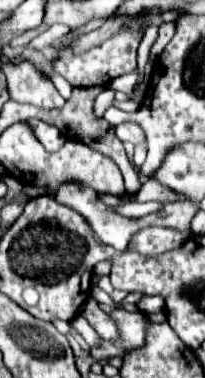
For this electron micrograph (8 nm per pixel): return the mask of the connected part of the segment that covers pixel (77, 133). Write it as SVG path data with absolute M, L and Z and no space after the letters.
M94 86L94 88L78 88L78 90L74 90L74 96L66 102L64 108L60 108L60 110L42 110L42 112L40 112L40 118L42 118L44 122L56 126L56 128L62 132L64 138L68 138L68 140L80 140L80 142L92 146L94 150L102 152L104 156L112 158L112 160L116 162L116 166L120 168L122 176L124 176L126 190L128 190L130 194L136 194L136 190L142 186L142 182L140 182L138 170L134 168L134 164L132 164L132 162L128 160L128 156L126 156L124 144L116 138L114 128L112 128L106 120L96 120L94 114L92 114L94 98L96 98L102 90L104 90L104 88L100 88L100 86Z

